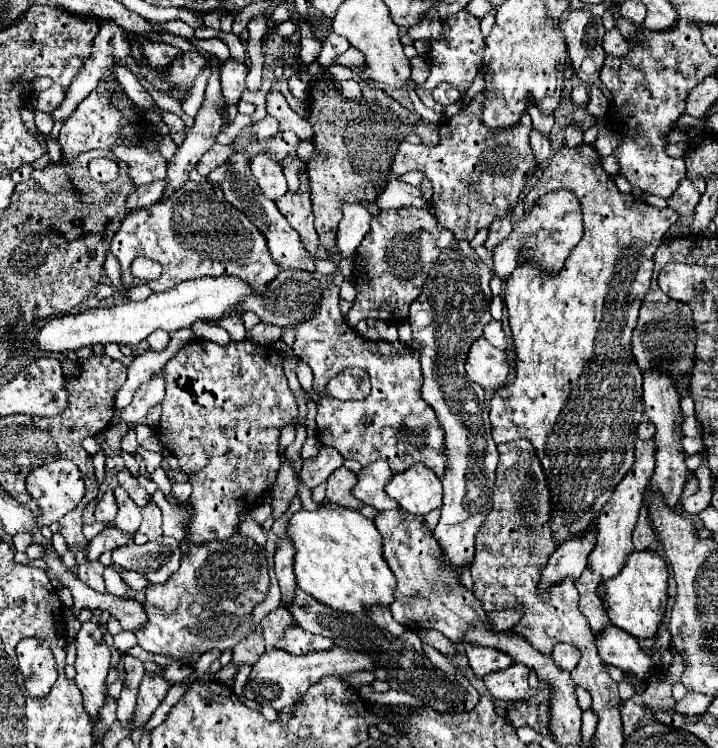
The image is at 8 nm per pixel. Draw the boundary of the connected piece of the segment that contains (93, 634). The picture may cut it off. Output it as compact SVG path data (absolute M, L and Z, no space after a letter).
M89 621L81 625L77 633L77 661L75 661L75 683L83 695L83 707L91 717L93 725L99 723L99 709L105 705L105 679L111 665L109 649L103 641L99 625Z

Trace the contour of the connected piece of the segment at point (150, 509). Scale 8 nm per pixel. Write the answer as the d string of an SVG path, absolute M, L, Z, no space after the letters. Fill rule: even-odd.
M151 501L149 505L141 508L142 523L138 532L144 534L149 540L156 540L163 535L162 532L162 513L161 509Z

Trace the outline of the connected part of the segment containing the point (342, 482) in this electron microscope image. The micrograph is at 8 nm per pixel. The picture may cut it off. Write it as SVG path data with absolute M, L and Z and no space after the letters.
M339 467L327 479L327 499L333 501L333 503L337 503L337 505L343 505L343 507L349 507L349 509L359 511L363 507L363 503L357 501L351 495L351 489L355 487L355 481L357 481L357 475L355 473L351 473L345 467Z

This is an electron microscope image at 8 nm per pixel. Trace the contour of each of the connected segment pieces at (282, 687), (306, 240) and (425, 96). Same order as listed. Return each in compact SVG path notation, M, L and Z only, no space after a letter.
M333 647L325 653L307 653L307 655L289 655L279 649L265 651L259 661L251 667L251 673L247 677L247 683L243 687L243 695L251 701L257 701L259 705L271 705L273 709L281 711L283 707L291 707L313 683L317 683L323 675L343 675L353 671L373 671L375 663L367 653L345 649L345 647Z
M303 181L303 185L299 187L299 191L295 195L293 193L283 195L277 201L277 209L289 221L289 225L301 235L301 241L311 255L315 255L319 259L329 257L327 249L319 243L319 237L317 237L315 227L313 227L313 211L311 211L309 183L307 181Z
M459 11L455 15L449 15L445 21L443 21L443 31L441 31L441 37L439 39L431 39L431 49L429 49L429 63L431 63L431 73L427 77L427 81L423 85L417 85L415 91L419 95L419 99L433 111L437 111L437 103L435 99L431 97L431 89L435 89L439 83L447 81L447 83L453 83L461 93L465 93L475 75L477 75L477 67L481 63L481 49L483 49L483 35L479 31L479 17L471 15L469 11Z

